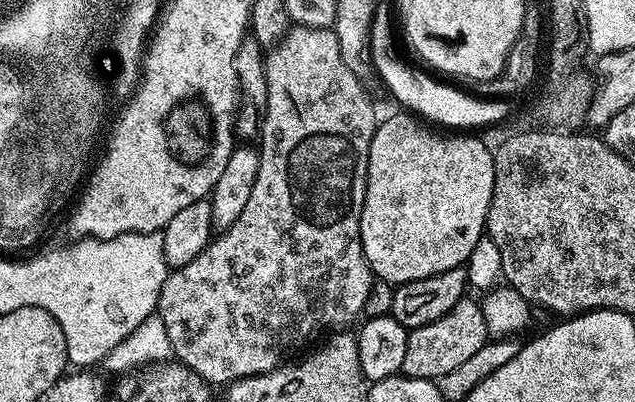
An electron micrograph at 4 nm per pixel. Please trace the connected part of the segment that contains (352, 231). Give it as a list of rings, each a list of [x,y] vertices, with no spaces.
[[[294,25],[283,41],[268,53],[265,59],[265,75],[267,76],[267,100],[263,117],[259,122],[259,176],[255,176],[255,188],[251,188],[251,197],[243,212],[239,212],[239,220],[226,230],[220,231],[210,241],[209,246],[191,260],[191,264],[183,264],[170,269],[169,275],[163,280],[163,288],[159,292],[156,313],[167,327],[167,336],[171,340],[173,358],[194,370],[204,382],[228,384],[238,382],[241,378],[250,378],[256,374],[267,374],[276,370],[286,361],[292,350],[300,348],[304,342],[312,340],[316,334],[324,330],[341,332],[353,321],[364,315],[367,304],[367,292],[371,292],[371,284],[375,275],[369,269],[369,261],[365,259],[361,243],[361,213],[365,199],[365,181],[367,180],[367,160],[373,133],[377,130],[379,113],[373,107],[365,86],[360,82],[358,71],[347,68],[343,56],[339,52],[339,40],[331,28],[324,26]]]

